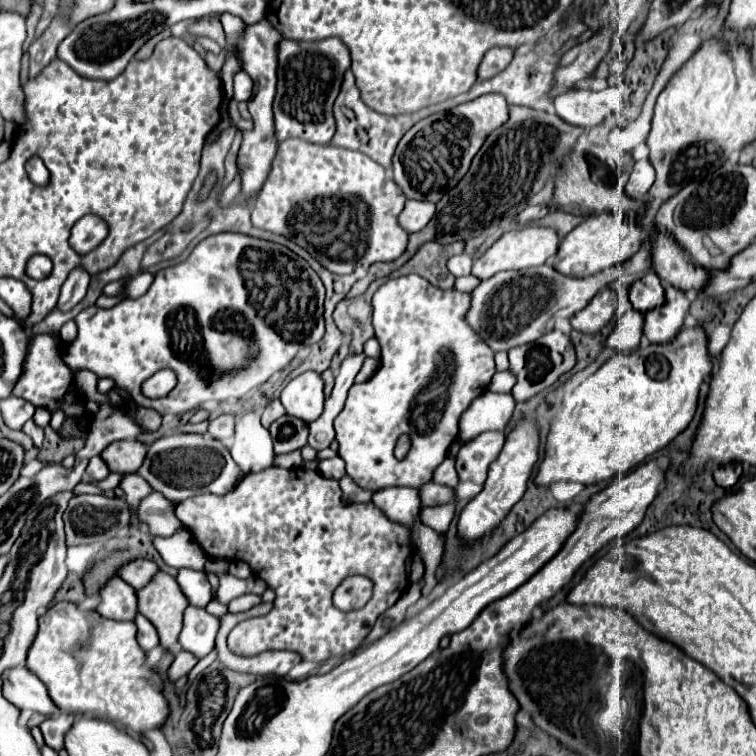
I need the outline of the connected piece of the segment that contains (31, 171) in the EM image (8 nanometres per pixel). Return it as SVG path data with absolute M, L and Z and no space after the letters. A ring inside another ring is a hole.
M39 156L29 158L27 164L25 164L25 170L27 170L27 174L29 174L29 178L31 178L33 184L45 186L49 182L49 170L45 168L45 164L43 164L43 160Z

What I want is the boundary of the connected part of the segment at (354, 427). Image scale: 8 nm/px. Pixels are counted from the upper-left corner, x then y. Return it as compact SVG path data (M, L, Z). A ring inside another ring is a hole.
M407 274L403 278L391 278L387 280L373 296L373 328L375 328L375 336L381 344L381 360L379 360L379 368L375 372L375 376L371 376L371 380L361 382L361 384L353 384L345 402L343 412L335 418L335 432L337 432L337 442L339 442L339 456L345 460L345 472L347 476L351 476L351 480L371 492L379 492L383 488L391 488L391 486L411 486L411 488L421 488L423 484L433 480L433 472L435 468L445 460L447 456L447 448L451 446L451 442L457 438L457 422L461 412L471 404L473 398L477 398L479 394L483 394L495 374L495 362L493 362L493 352L491 348L487 348L487 344L483 344L479 340L479 336L475 336L475 332L471 332L471 328L467 328L463 314L467 312L467 304L469 304L469 296L471 294L463 294L457 290L439 290L435 286L431 286L425 278L417 276L417 274ZM401 434L413 434L413 450L409 450L409 454L403 460L397 460L393 450L395 450L395 442Z

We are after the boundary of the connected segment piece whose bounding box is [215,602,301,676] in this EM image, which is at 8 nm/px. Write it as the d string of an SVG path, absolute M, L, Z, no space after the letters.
M261 602L247 612L241 612L241 614L227 612L225 616L221 616L221 626L219 626L219 632L217 632L217 638L215 638L215 648L217 648L217 660L223 666L227 666L229 670L235 670L235 672L247 672L247 674L259 674L259 676L269 676L269 674L287 676L287 672L295 664L301 662L301 656L295 654L295 652L273 652L271 650L271 652L257 654L253 658L241 658L241 656L235 656L235 654L229 652L225 640L227 640L227 634L231 632L231 628L235 624L239 624L241 620L247 620L247 618L253 618L253 616L263 616L271 608L273 608L271 602Z

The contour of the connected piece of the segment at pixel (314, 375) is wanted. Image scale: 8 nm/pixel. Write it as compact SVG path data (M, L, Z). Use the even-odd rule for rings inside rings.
M307 370L293 378L281 392L281 402L287 414L301 418L303 422L313 422L323 412L323 378L319 372Z

